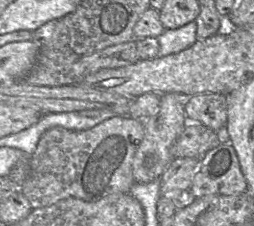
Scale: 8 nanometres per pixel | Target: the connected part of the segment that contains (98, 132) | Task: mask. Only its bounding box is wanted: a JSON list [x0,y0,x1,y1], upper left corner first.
[19,116,143,209]

